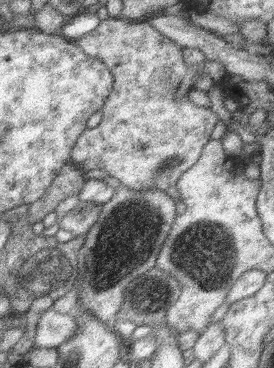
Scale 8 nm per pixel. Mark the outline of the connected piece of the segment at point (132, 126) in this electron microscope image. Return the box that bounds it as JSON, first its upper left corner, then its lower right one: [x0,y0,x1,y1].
[72,19,230,193]

